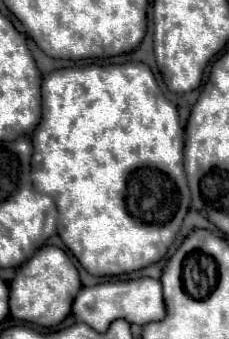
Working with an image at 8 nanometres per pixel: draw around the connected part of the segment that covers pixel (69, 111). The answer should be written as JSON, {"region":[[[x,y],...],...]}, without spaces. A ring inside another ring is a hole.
{"region":[[[129,62],[109,65],[83,65],[72,68],[58,69],[44,77],[42,81],[42,121],[36,127],[32,135],[34,155],[32,155],[32,183],[34,189],[50,195],[58,207],[58,235],[64,241],[64,245],[74,253],[74,257],[80,261],[80,265],[98,277],[104,275],[120,275],[144,269],[156,261],[160,261],[168,247],[172,245],[174,237],[178,235],[182,227],[182,219],[190,207],[190,191],[182,167],[182,149],[184,149],[184,129],[178,121],[176,107],[164,97],[160,91],[150,67],[146,63]]]}

